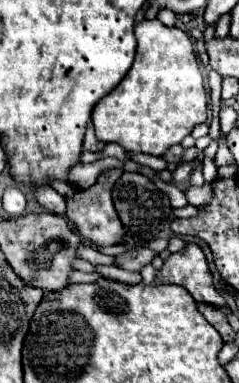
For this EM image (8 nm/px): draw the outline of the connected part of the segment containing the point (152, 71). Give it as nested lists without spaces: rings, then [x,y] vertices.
[[[142,20],[136,26],[136,58],[122,82],[106,94],[102,100],[96,102],[92,110],[92,122],[96,128],[96,138],[102,142],[116,142],[124,150],[142,152],[152,156],[162,156],[170,146],[180,144],[196,124],[206,122],[206,92],[204,80],[198,68],[198,60],[194,56],[190,36],[180,28],[168,28],[160,20]]]

